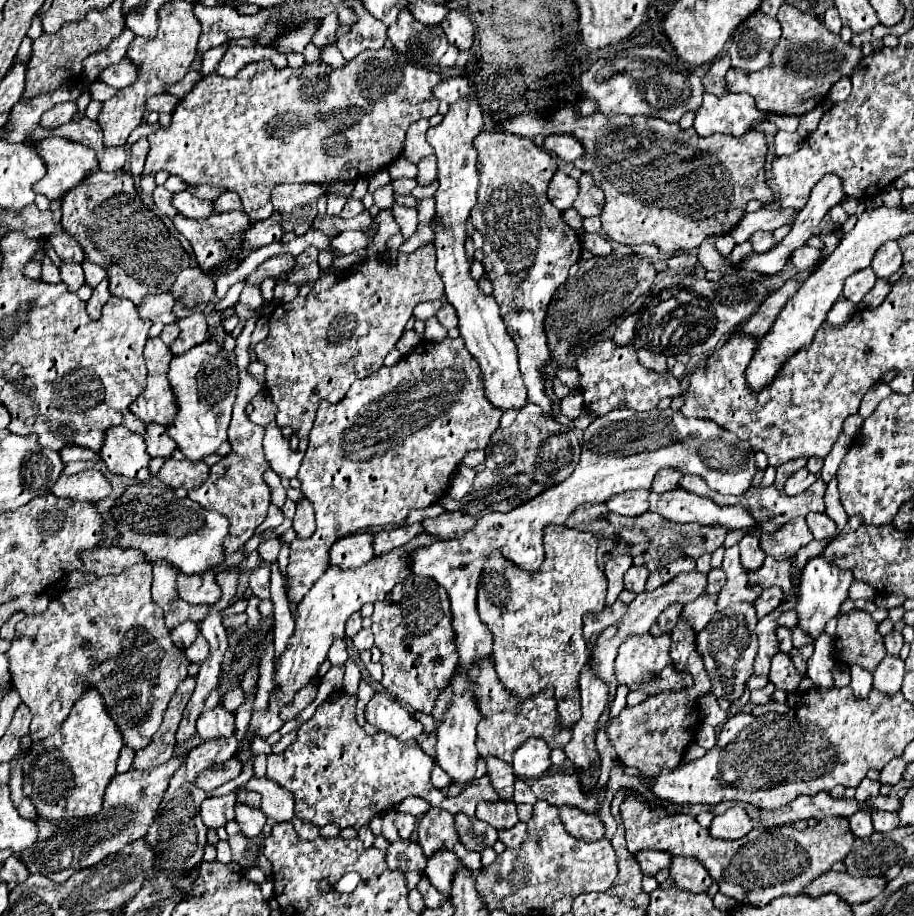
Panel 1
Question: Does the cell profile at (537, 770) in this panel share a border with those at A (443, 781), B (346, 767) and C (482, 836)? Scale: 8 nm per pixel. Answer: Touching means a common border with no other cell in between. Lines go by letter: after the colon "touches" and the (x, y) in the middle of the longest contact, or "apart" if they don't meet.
A: apart
B: apart
C: apart

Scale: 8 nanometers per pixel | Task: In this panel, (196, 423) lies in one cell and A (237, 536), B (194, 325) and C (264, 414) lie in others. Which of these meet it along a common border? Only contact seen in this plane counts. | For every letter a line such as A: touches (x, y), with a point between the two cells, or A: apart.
A: touches (235, 394)
B: touches (190, 348)
C: apart

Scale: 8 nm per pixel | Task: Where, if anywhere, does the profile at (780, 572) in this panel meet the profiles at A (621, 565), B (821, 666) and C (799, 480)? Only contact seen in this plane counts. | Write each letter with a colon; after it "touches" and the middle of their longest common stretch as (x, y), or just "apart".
A: apart
B: apart
C: apart

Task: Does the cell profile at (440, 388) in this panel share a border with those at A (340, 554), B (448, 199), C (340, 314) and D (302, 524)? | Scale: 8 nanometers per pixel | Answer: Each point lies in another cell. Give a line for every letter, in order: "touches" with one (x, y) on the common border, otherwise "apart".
A: touches (340, 538)
B: touches (482, 374)
C: touches (340, 399)
D: touches (315, 518)

